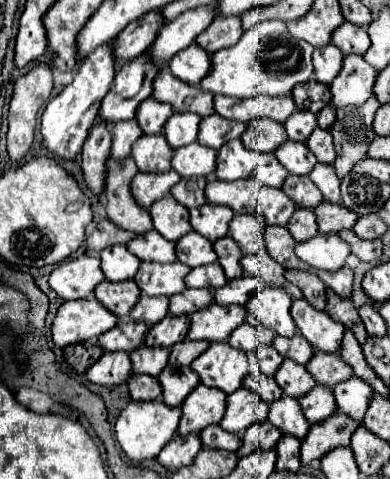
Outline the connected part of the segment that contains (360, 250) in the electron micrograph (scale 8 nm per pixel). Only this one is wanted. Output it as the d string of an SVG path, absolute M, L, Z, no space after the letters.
M342 230L338 234L340 234L342 240L346 240L350 244L352 254L356 254L360 260L364 260L364 262L372 262L374 260L374 242L358 238L352 230Z

